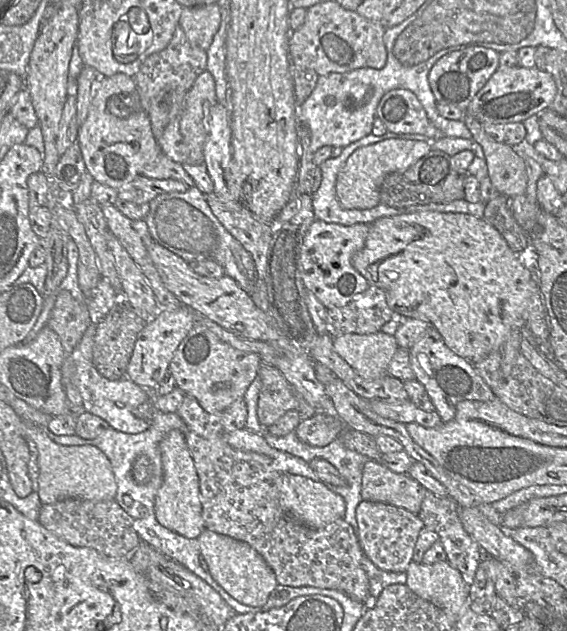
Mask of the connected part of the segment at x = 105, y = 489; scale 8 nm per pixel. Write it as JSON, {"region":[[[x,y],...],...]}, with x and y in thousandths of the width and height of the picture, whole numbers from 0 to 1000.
{"region":[[[42,669],[42,691],[67,718],[71,743],[67,784],[72,799],[90,799],[118,789],[157,794],[201,791],[206,764],[194,729],[166,705],[115,707],[99,702],[81,677]]]}

